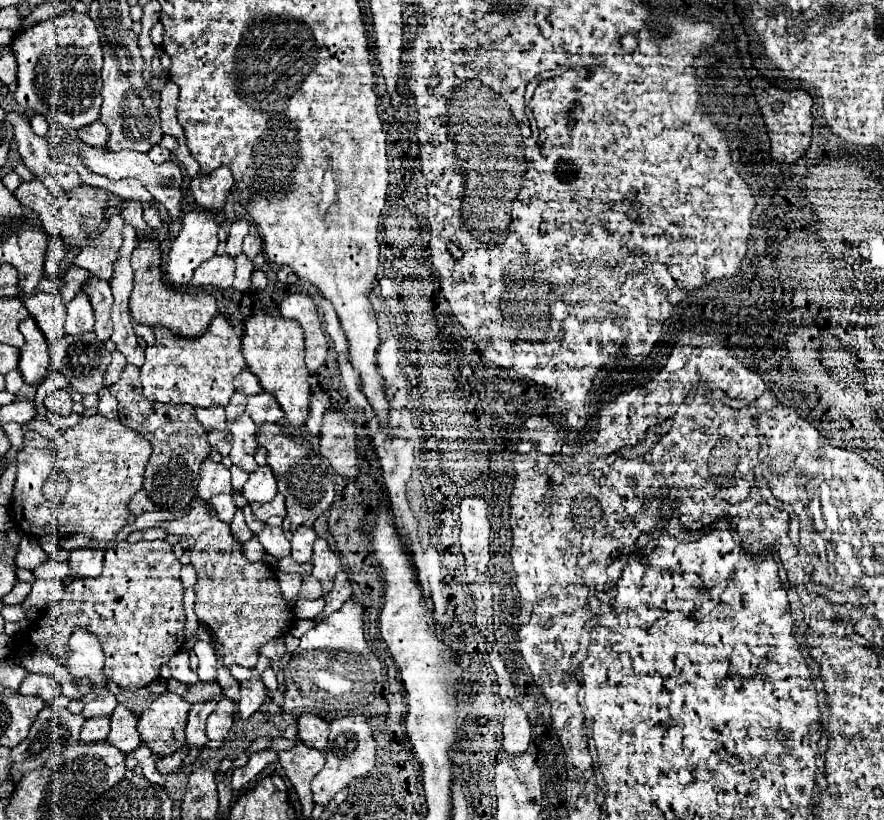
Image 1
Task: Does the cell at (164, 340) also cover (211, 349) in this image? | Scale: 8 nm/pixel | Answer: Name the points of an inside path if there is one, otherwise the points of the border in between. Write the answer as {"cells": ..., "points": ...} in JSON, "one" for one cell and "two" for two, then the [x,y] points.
{"cells":"one","points":[[189,346]]}

